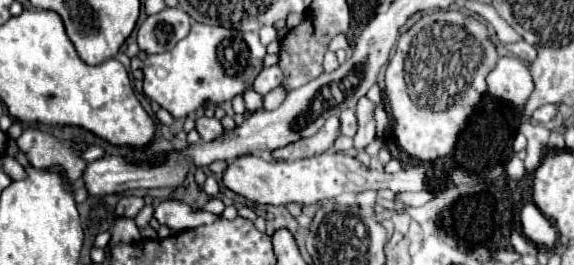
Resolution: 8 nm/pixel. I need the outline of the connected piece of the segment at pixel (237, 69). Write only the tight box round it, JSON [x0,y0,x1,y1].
[143,23,265,119]

